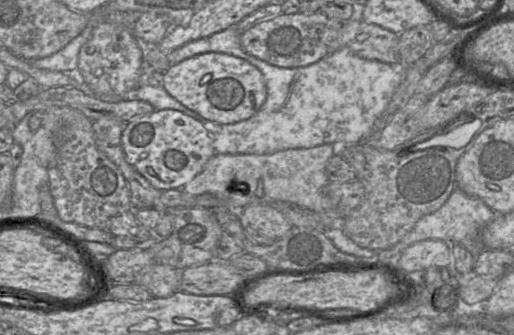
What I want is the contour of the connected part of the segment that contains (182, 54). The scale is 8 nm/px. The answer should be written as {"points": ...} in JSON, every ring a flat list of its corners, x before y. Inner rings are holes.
{"points":[[230,27,209,37,189,42,173,50,168,60,170,67,182,61,204,53,221,53,243,59,256,67,263,75,267,89,266,101,251,118,234,124,219,124,204,119,194,111,183,106,171,97,161,84,139,86,129,99,147,102,157,111,176,110,199,121,207,130,214,150,219,154,268,154,286,149,312,148,323,144,354,145,375,135,376,121,386,110,392,96,402,80,402,69,398,66,365,60,347,48,341,48,318,62,300,68,278,68,249,55,240,42,241,33]]}

